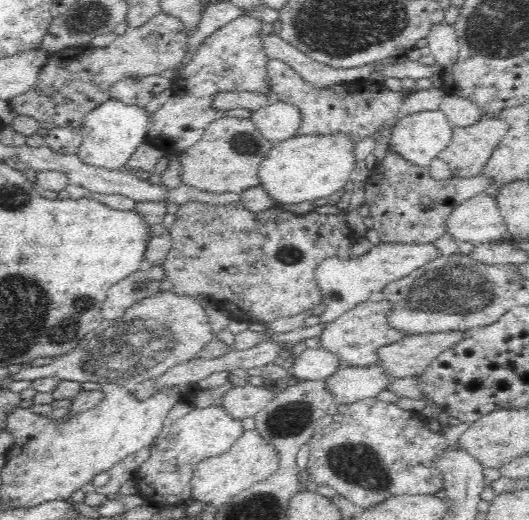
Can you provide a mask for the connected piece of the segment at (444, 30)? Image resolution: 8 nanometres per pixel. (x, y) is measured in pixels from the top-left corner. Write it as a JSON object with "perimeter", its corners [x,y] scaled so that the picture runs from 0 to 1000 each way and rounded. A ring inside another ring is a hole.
{"perimeter":[[[839,38],[832,46],[819,46],[807,69],[809,92],[822,108],[824,123],[834,131],[847,131],[862,119],[868,102],[866,67],[860,48]]]}

